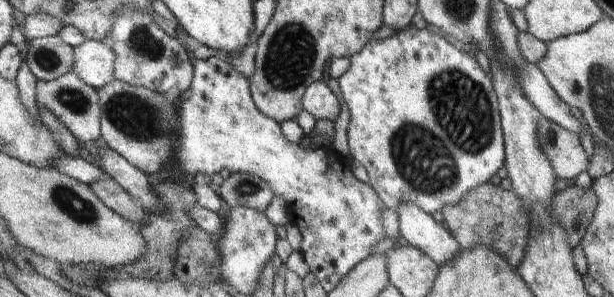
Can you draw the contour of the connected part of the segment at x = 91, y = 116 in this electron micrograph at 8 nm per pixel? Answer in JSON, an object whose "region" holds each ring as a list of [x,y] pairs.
{"region":[[[65,73],[62,77],[57,77],[53,81],[38,80],[35,83],[35,101],[37,107],[45,107],[49,109],[67,129],[69,133],[83,143],[93,143],[101,137],[101,125],[99,125],[99,117],[101,117],[101,107],[99,107],[99,95],[95,88],[85,85],[77,75],[73,73]]]}

